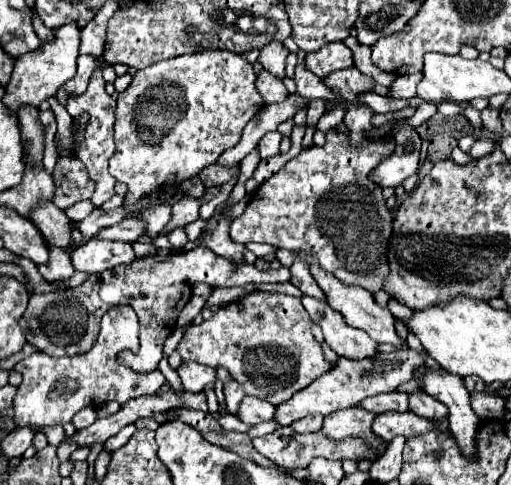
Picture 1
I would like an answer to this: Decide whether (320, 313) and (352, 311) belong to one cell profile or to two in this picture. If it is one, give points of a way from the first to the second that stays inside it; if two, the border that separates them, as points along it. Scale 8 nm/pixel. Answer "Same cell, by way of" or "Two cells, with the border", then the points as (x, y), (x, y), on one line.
Two cells, with the border (326, 303), (329, 303), (333, 310), (342, 314), (346, 325), (364, 330), (378, 344)

